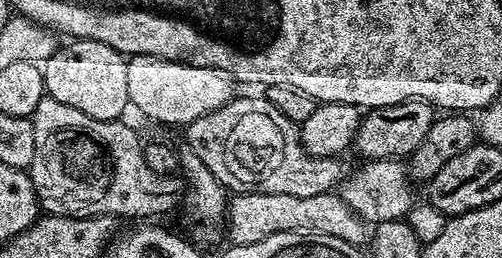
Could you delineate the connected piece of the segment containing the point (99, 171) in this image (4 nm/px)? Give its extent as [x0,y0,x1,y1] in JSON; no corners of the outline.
[30,97,182,221]

